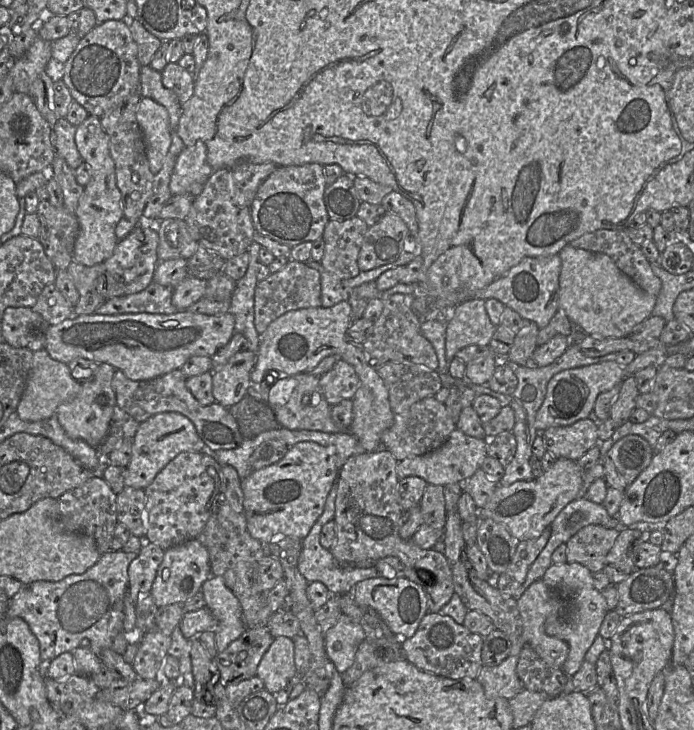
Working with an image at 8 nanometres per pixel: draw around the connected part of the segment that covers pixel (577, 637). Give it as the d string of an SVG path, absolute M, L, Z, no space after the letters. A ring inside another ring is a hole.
M579 563L554 564L546 570L542 580L548 588L564 598L568 613L564 618L548 617L544 628L547 635L565 641L569 646L568 656L562 670L572 677L584 662L585 655L599 633L608 607L602 593L594 587L592 573Z

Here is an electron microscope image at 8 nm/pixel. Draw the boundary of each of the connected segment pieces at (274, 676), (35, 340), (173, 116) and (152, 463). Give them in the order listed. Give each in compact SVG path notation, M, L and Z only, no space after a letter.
M277 637L263 655L256 676L264 684L264 689L275 694L282 690L296 675L294 644L288 637Z
M8 307L1 320L4 342L32 352L44 349L50 324L29 307Z
M150 65L142 66L140 70L140 93L142 97L151 98L166 108L170 130L176 131L182 105L174 91L163 85L161 73Z
M176 412L159 413L150 417L140 425L132 439L132 456L125 469L125 486L145 490L156 475L182 452L209 453L192 421Z

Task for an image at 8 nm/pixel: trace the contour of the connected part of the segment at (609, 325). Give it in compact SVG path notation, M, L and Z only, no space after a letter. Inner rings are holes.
M566 245L559 252L559 309L593 338L622 338L652 315L657 297L641 290L607 255Z

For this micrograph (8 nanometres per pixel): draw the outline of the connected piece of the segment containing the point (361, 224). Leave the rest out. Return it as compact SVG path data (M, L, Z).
M357 216L347 220L329 220L322 239L324 255L322 267L341 279L356 277L358 257L368 225Z

